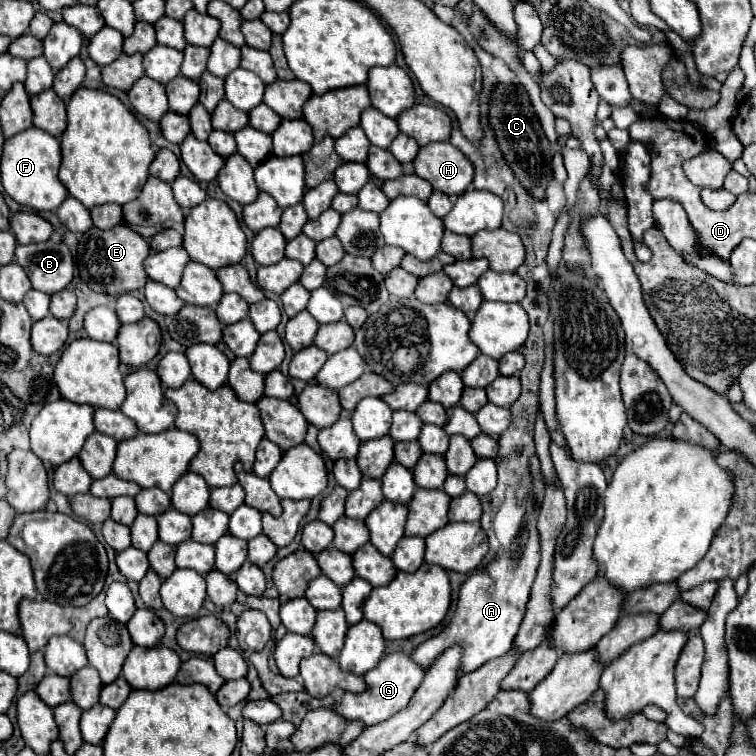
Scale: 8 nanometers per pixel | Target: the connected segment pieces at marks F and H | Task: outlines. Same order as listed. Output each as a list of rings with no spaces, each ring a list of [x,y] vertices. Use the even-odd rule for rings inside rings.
[[[37,127],[21,131],[19,135],[5,141],[1,159],[3,187],[21,205],[27,205],[35,211],[55,211],[69,195],[65,185],[57,177],[59,163],[61,163],[61,145],[57,137]]]
[[[447,141],[421,147],[413,167],[417,175],[433,185],[433,189],[449,197],[459,197],[473,181],[471,161]]]

